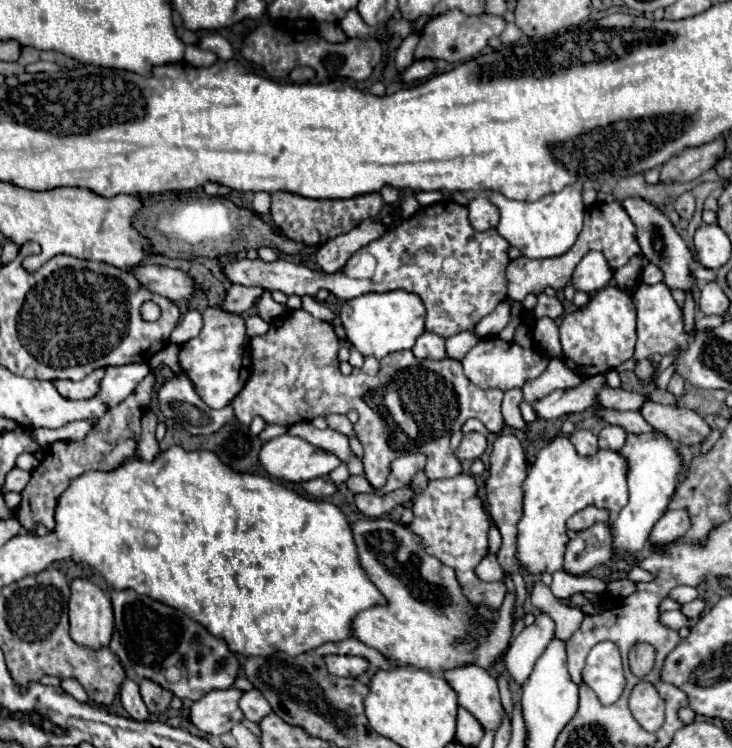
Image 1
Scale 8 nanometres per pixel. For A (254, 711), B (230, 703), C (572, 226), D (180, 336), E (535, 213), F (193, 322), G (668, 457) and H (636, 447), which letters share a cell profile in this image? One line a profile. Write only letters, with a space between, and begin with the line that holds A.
A
B
C E
D F
G H

